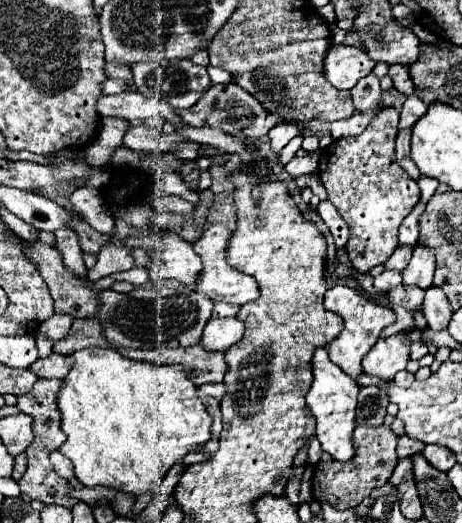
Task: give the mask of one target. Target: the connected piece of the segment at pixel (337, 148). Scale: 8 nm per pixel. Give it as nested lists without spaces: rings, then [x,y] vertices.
[[[383,107],[367,129],[357,137],[333,141],[321,151],[319,179],[327,189],[327,199],[337,207],[349,225],[351,237],[345,245],[351,265],[359,273],[369,273],[375,265],[385,263],[397,249],[397,229],[401,221],[419,203],[419,185],[395,161],[399,111]]]

